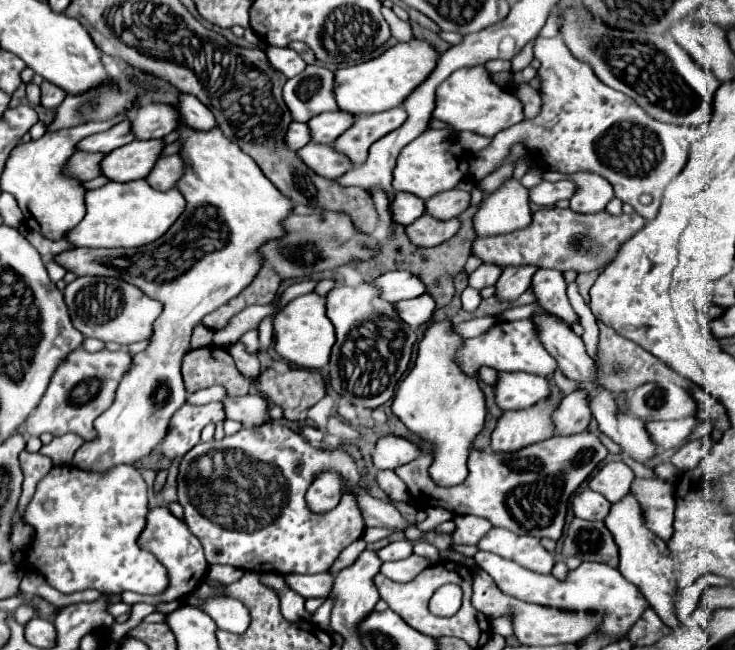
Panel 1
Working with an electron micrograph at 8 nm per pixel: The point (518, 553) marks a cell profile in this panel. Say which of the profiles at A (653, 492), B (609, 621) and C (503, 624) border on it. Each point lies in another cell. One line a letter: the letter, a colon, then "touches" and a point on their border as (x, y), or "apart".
A: apart
B: touches (514, 561)
C: apart

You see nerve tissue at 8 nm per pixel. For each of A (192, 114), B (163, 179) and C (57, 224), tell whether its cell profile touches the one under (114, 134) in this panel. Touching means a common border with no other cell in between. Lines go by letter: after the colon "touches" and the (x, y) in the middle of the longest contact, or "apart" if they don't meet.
A: apart
B: apart
C: touches (100, 132)

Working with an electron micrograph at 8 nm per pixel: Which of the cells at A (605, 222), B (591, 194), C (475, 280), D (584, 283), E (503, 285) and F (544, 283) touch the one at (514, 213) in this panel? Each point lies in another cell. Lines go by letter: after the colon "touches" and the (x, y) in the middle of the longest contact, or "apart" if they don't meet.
A: touches (510, 232)
B: apart
C: apart
D: apart
E: apart
F: apart

